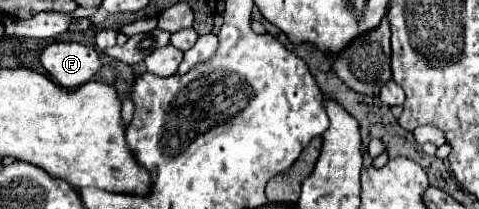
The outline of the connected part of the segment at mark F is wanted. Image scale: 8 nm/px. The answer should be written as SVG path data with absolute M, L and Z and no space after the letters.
M52 43L40 55L42 67L66 89L76 89L90 81L102 67L96 49L82 43Z

